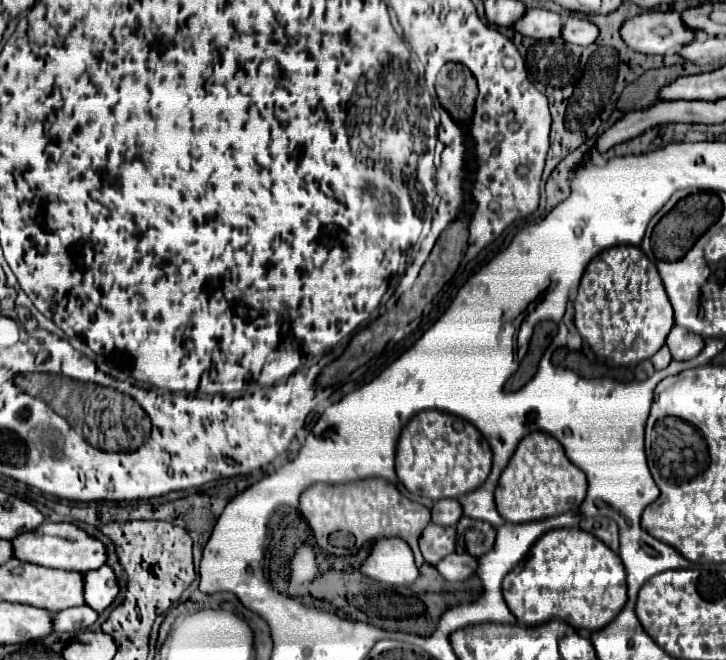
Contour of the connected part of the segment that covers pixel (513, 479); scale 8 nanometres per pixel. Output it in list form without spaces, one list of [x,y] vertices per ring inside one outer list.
[[[533,431],[521,439],[513,457],[503,469],[495,489],[495,505],[505,521],[527,523],[561,515],[561,501],[583,503],[585,493],[587,477],[567,459],[561,443],[543,431]]]

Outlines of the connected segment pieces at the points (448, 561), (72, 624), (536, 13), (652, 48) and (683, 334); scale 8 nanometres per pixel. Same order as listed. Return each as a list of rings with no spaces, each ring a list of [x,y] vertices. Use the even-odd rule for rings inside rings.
[[[447,555],[437,563],[437,571],[447,579],[447,581],[463,581],[469,575],[473,575],[477,569],[477,559],[471,555]]]
[[[87,605],[57,611],[57,613],[53,613],[53,631],[55,633],[63,633],[63,631],[75,633],[75,631],[81,631],[85,627],[91,627],[97,621],[97,617],[99,617],[97,611],[93,611]]]
[[[529,9],[513,25],[515,31],[533,39],[557,39],[561,35],[561,27],[561,17],[547,9]]]
[[[675,11],[641,13],[627,19],[619,33],[627,47],[643,55],[671,55],[695,37]]]
[[[675,325],[667,337],[667,347],[671,349],[671,355],[675,361],[693,359],[703,349],[703,337]]]

